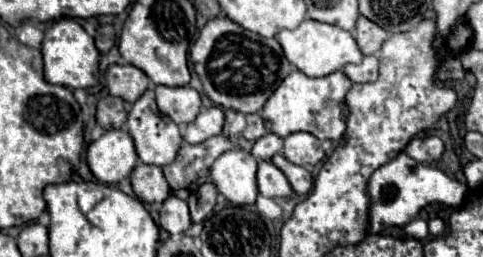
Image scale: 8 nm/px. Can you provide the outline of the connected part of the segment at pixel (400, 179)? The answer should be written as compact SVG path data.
M401 152L389 164L375 170L369 180L369 196L371 196L371 212L369 212L371 228L369 228L369 232L377 234L389 226L403 226L403 224L411 222L429 204L442 203L458 207L463 202L465 192L467 192L465 184L461 184L441 170L421 164Z

